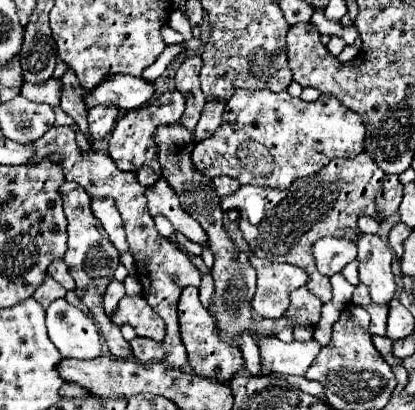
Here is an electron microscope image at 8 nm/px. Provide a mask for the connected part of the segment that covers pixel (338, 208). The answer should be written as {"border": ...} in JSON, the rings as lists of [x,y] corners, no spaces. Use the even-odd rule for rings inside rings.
{"border":[[[360,153],[358,157],[346,161],[330,161],[326,169],[318,171],[314,177],[302,177],[290,185],[290,189],[270,189],[270,187],[254,187],[242,185],[230,197],[222,197],[222,209],[238,209],[246,233],[250,233],[252,241],[248,241],[250,249],[270,261],[284,261],[306,269],[310,275],[308,289],[322,301],[330,301],[332,289],[328,277],[320,275],[314,265],[312,245],[320,237],[346,237],[350,241],[358,241],[358,219],[362,215],[378,219],[378,209],[374,203],[376,191],[382,187],[384,173],[374,165],[374,159],[368,153]],[[248,225],[248,227],[246,227]],[[260,227],[266,227],[268,233]]]}

